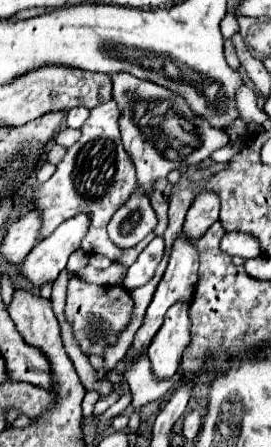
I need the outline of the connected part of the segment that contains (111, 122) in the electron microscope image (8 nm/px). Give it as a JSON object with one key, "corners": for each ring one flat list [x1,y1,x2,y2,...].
{"corners":[[115,101,93,107,89,119,81,127,79,141,65,151,65,157,55,169,55,175,47,183,39,185,37,189,25,195,29,209,41,213,43,223,39,231,39,241,49,237,63,223,63,213,87,213,91,223,89,223,89,231,81,241,81,249,89,255,91,253,105,255,111,261,119,259,121,249,117,249,113,241,109,241,107,223,111,221,113,213,123,203,127,203,133,193,139,191,133,161,129,159,127,151,121,145,119,115,121,113]]}

